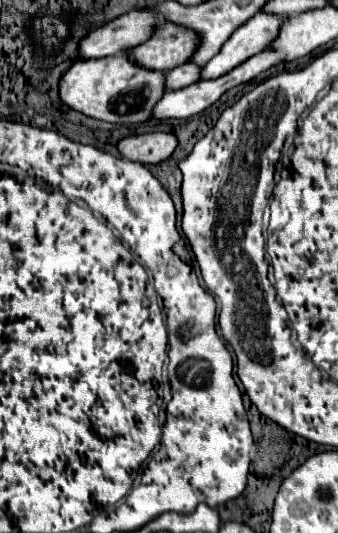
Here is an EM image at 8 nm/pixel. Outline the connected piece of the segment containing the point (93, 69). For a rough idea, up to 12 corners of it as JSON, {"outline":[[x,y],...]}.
{"outline":[[129,54],[75,62],[69,108],[113,124],[151,120],[167,72]]}

